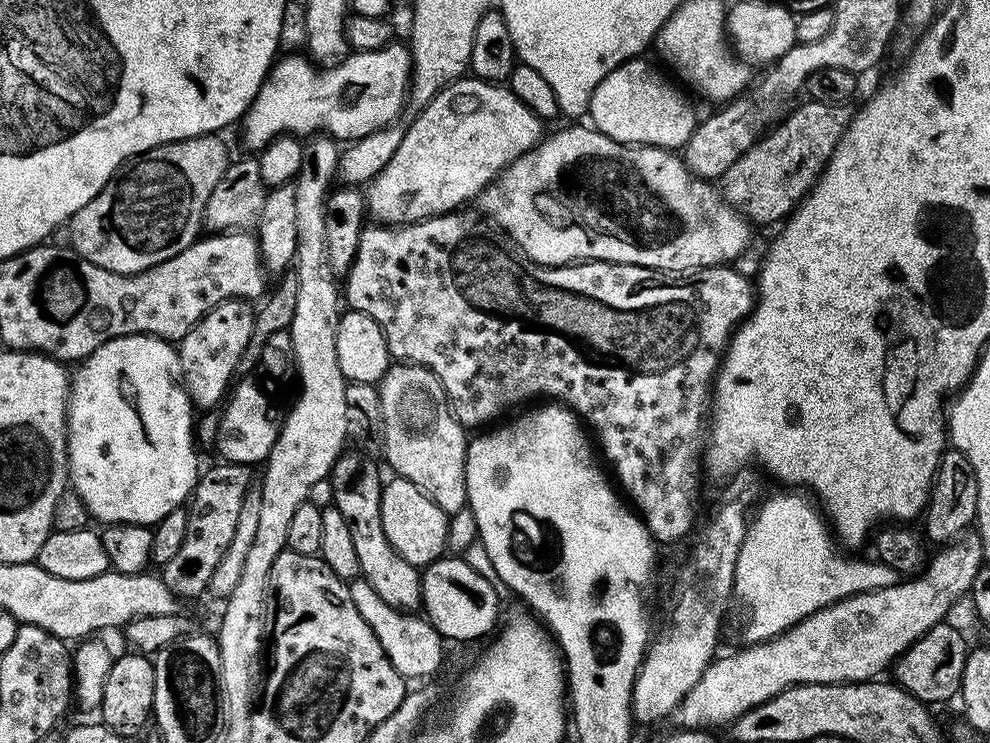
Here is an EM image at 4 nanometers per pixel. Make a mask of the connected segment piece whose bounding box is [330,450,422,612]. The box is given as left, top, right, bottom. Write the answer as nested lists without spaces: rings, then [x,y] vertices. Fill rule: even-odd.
[[[353,451],[341,454],[330,473],[334,490],[333,505],[346,521],[363,579],[374,586],[375,593],[387,605],[394,605],[400,611],[417,611],[422,604],[421,573],[390,546],[382,528],[381,490],[384,484],[380,480],[380,472],[374,465],[364,464],[365,457],[359,451]]]

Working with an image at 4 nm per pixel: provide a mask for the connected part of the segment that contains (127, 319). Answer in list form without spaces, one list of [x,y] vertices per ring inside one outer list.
[[[244,230],[199,237],[174,258],[134,275],[102,270],[84,261],[78,263],[84,272],[96,272],[96,276],[80,276],[80,288],[84,288],[84,284],[96,284],[96,288],[100,288],[100,304],[96,304],[92,316],[108,312],[108,328],[96,328],[96,332],[104,332],[107,341],[132,333],[146,333],[169,342],[179,342],[222,301],[258,297],[267,279],[259,241]]]

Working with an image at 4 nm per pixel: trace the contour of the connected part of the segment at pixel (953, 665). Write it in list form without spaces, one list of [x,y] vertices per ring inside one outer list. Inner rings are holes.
[[[948,623],[936,624],[929,632],[922,634],[922,638],[915,640],[894,665],[895,683],[903,686],[911,696],[929,706],[940,704],[951,696],[953,699],[959,693],[964,663],[970,651],[970,644],[964,641],[963,634]]]

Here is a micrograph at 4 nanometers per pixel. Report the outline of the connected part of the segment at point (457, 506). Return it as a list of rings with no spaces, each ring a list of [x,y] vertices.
[[[396,362],[381,377],[378,389],[384,434],[382,456],[388,459],[391,471],[414,482],[448,515],[464,508],[468,497],[466,480],[440,480],[446,476],[444,468],[450,462],[468,461],[469,441],[464,425],[452,414],[440,379],[423,364]]]

